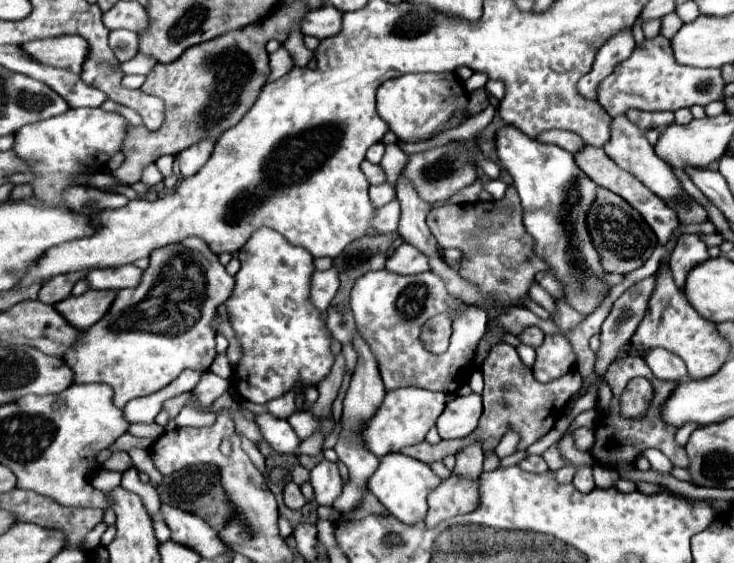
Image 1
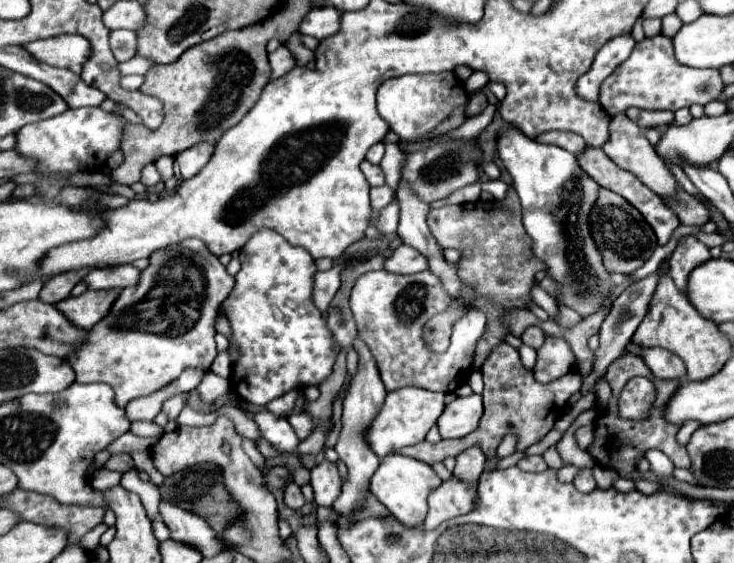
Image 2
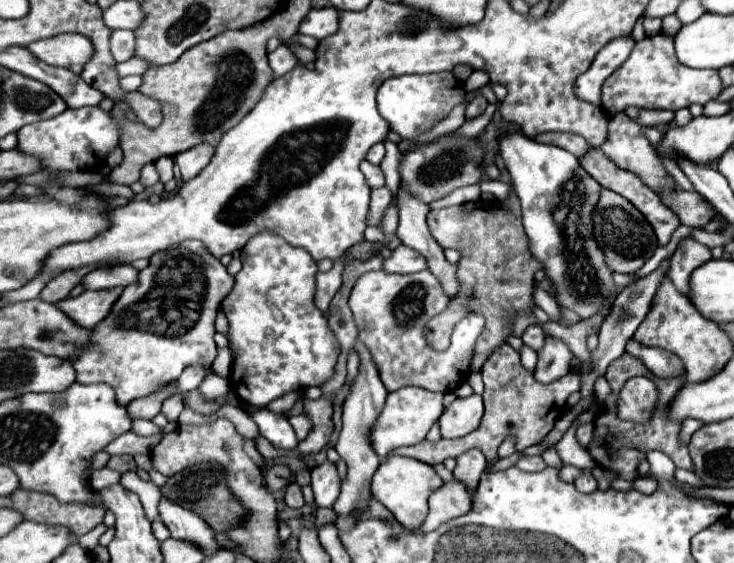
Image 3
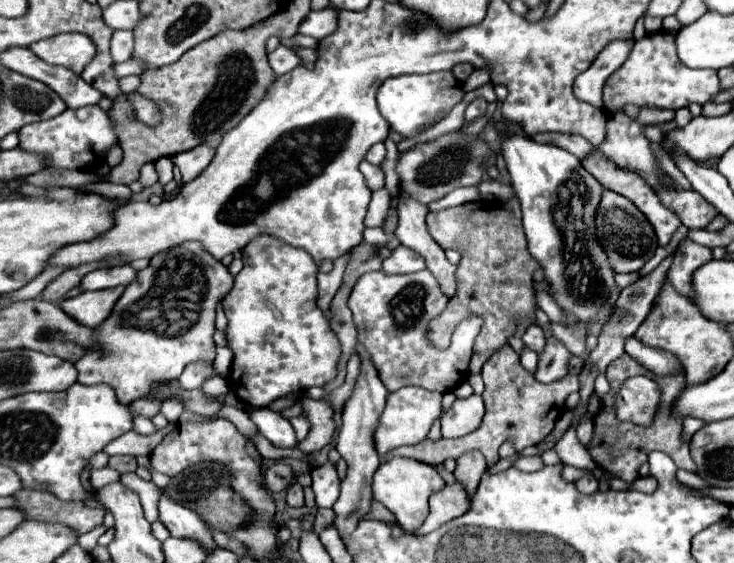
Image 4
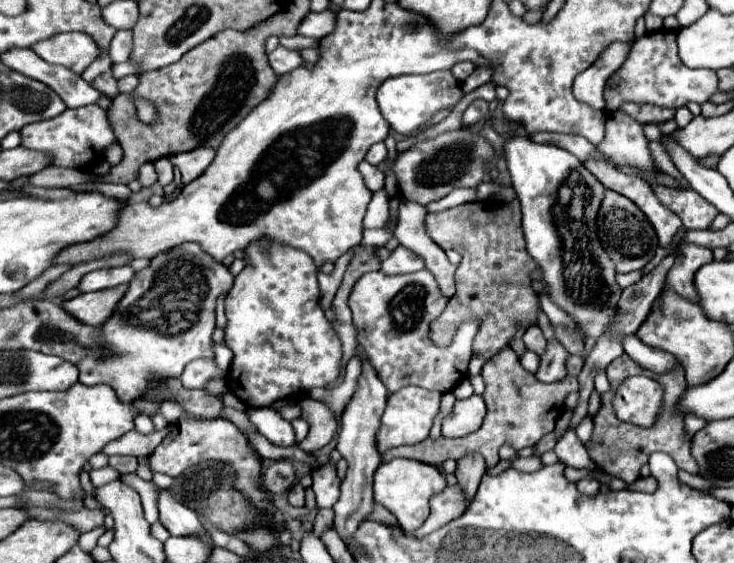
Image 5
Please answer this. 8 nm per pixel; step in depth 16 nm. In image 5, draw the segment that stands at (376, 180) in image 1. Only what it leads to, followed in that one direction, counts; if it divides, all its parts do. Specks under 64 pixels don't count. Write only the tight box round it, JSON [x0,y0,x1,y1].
[358,160,384,192]

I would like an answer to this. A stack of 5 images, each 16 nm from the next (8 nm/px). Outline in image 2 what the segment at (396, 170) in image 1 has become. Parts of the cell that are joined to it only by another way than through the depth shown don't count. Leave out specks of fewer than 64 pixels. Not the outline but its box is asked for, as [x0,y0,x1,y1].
[380,144,406,190]

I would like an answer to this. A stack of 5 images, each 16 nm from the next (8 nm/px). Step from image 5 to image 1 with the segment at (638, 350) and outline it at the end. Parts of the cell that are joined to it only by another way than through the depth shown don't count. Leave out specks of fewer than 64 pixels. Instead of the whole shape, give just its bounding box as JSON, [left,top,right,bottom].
[644,348,688,382]

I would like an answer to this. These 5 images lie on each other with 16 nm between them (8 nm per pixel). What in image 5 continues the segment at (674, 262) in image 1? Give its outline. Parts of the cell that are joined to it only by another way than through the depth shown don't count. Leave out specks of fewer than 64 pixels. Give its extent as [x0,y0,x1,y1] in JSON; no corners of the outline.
[666,242,714,302]

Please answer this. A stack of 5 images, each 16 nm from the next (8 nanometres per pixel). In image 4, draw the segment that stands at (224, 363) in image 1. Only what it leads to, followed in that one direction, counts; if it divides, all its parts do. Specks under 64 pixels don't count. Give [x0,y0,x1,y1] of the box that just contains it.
[214,348,232,378]

